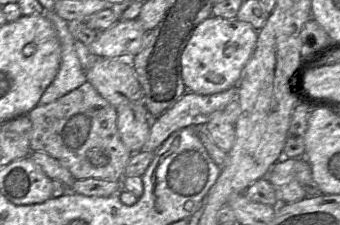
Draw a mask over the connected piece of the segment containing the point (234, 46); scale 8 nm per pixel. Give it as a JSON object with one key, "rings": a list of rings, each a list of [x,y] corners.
{"rings":[[[210,16],[193,31],[181,55],[181,74],[187,91],[211,95],[237,87],[241,73],[258,39],[258,30],[250,23]]]}

